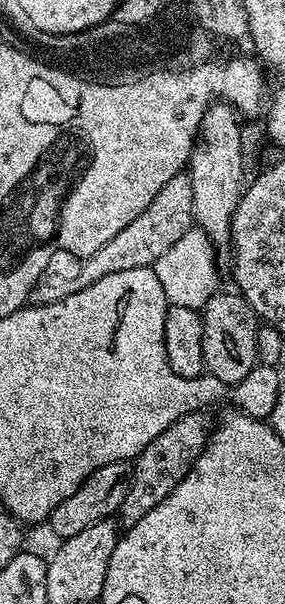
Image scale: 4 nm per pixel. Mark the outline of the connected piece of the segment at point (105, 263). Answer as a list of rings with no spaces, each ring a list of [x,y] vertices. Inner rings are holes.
[[[183,172],[172,176],[172,180],[168,180],[168,184],[160,188],[156,200],[152,200],[152,204],[148,204],[148,208],[144,208],[144,212],[140,212],[140,216],[136,216],[136,220],[132,220],[128,228],[116,232],[116,236],[112,236],[112,240],[108,240],[108,244],[104,244],[100,252],[83,259],[63,250],[52,255],[46,265],[46,271],[32,288],[29,301],[47,306],[72,296],[72,292],[88,288],[88,284],[96,284],[96,280],[112,272],[128,272],[128,268],[153,267],[154,262],[160,256],[164,256],[164,252],[168,252],[168,248],[172,248],[172,244],[176,244],[180,236],[184,236],[184,232],[192,229],[193,222],[192,184],[189,173]]]

